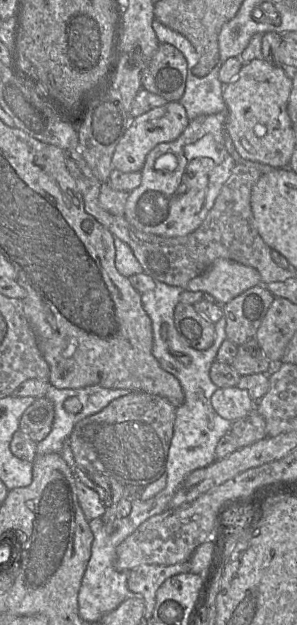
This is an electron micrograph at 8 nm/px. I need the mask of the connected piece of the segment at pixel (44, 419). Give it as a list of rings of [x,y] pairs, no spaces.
[[[46,396],[37,397],[23,413],[19,429],[38,443],[51,431],[54,416],[54,403]]]

